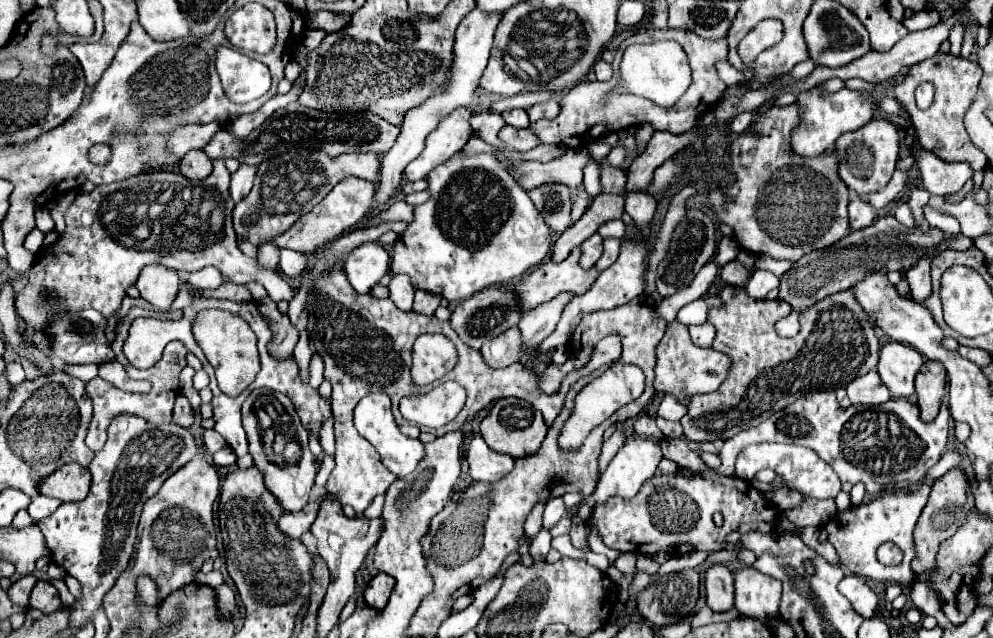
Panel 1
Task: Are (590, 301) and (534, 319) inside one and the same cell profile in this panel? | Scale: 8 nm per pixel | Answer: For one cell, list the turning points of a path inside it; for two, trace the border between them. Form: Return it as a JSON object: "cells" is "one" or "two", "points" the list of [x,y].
{"cells":"two","points":[[530,351],[554,332],[565,306],[576,295]]}

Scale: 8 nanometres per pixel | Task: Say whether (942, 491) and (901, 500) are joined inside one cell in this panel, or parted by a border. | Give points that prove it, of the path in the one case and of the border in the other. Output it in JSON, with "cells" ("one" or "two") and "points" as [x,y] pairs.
{"cells":"two","points":[[914,573],[912,571],[912,563],[917,557],[914,529],[919,516],[927,503],[932,485],[949,470],[958,467]]}

